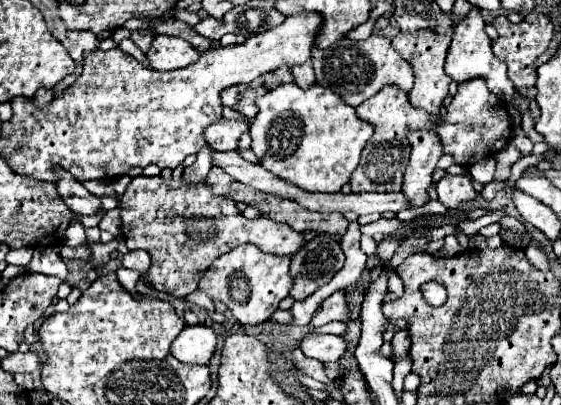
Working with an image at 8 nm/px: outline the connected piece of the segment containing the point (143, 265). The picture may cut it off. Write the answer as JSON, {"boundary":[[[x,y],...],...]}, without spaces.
{"boundary":[[[129,251],[127,255],[123,255],[121,259],[123,267],[125,269],[131,269],[131,271],[139,271],[141,273],[141,283],[143,285],[151,285],[149,283],[149,267],[151,267],[151,257],[145,253],[145,251]]]}

